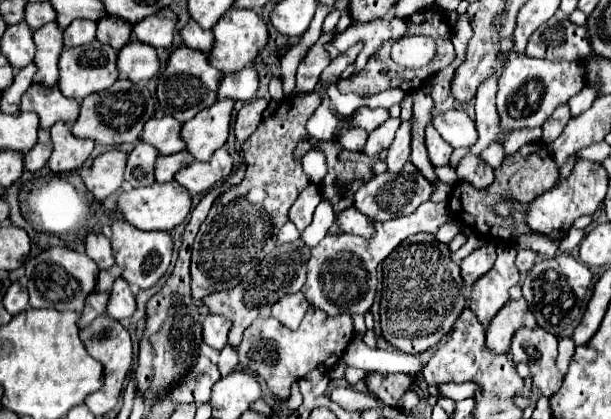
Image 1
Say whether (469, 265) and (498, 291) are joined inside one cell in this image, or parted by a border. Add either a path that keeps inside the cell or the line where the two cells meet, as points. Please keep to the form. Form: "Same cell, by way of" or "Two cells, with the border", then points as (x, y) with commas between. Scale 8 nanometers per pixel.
Two cells, with the border (472, 287), (480, 277), (483, 277), (492, 269), (497, 259), (498, 250)

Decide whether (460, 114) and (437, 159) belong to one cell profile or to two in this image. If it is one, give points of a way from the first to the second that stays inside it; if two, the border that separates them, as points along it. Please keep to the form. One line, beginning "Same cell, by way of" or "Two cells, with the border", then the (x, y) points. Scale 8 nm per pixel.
Two cells, with the border (431, 124), (434, 125), (434, 127), (437, 129), (437, 132), (440, 133), (440, 135), (444, 138), (444, 141), (447, 141), (453, 148)

